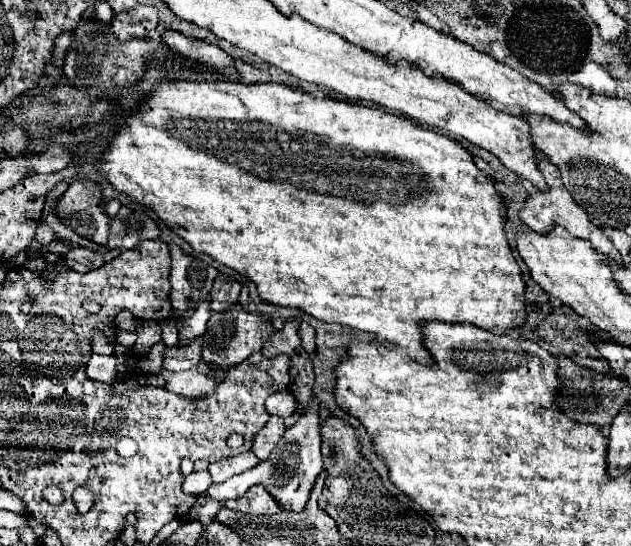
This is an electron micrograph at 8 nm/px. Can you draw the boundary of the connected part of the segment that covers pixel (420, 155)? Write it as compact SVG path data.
M172 81L172 83L156 83L154 85L156 91L144 99L144 107L140 113L136 113L132 119L128 117L124 121L124 125L120 127L120 131L116 133L116 137L112 139L110 143L110 149L106 149L100 157L100 169L102 173L106 175L106 179L118 189L118 191L124 191L126 195L130 195L136 203L142 203L146 207L152 207L156 211L156 215L166 221L168 225L176 227L184 227L188 231L188 237L186 241L192 245L194 251L200 251L200 253L208 253L210 257L214 257L216 261L236 269L238 273L246 275L250 281L254 281L258 285L258 293L260 293L260 299L264 301L270 301L274 305L282 305L282 307L296 307L296 309L302 309L306 313L310 313L312 317L316 317L318 321L324 321L324 323L338 323L338 325L344 325L344 327L352 327L352 329L360 329L360 331L368 331L368 333L376 333L384 339L388 339L390 343L402 347L408 351L408 355L412 359L416 359L418 363L428 363L432 361L432 355L428 353L428 349L424 349L424 333L422 333L422 325L428 323L428 321L448 321L448 323L470 323L470 325L476 325L480 329L486 329L490 333L502 333L506 335L506 331L514 329L514 327L520 327L524 321L526 321L526 301L524 301L524 293L526 293L526 281L522 277L522 271L518 267L518 261L516 257L512 255L512 249L508 245L508 237L506 237L506 207L504 207L504 199L502 195L498 195L496 191L496 181L476 165L474 161L474 155L462 147L456 139L448 137L448 135L440 135L440 133L434 133L430 129L424 129L420 125L414 125L410 123L406 117L400 117L400 115L394 115L394 113L386 113L378 107L364 107L364 105L352 105L352 103L344 103L344 101L334 101L334 99L318 99L318 97L312 97L310 93L306 91L300 91L300 89L290 89L290 87L284 87L284 85L278 85L278 83L256 83L256 85L242 85L242 83L192 83L192 81Z

